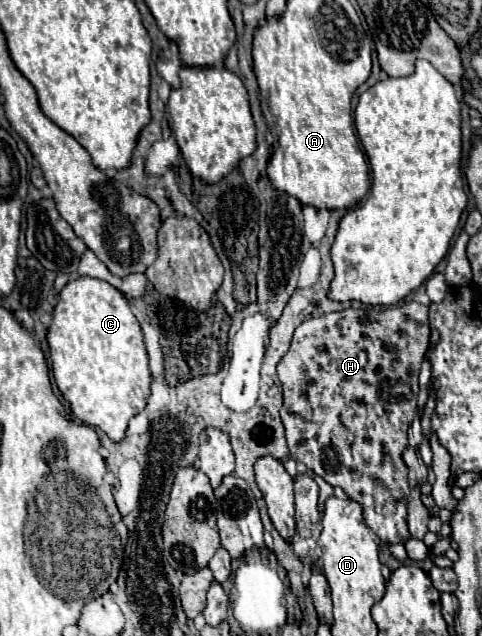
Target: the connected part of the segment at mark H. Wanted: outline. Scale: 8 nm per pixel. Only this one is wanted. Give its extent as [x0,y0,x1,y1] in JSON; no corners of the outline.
[277,302,429,544]

